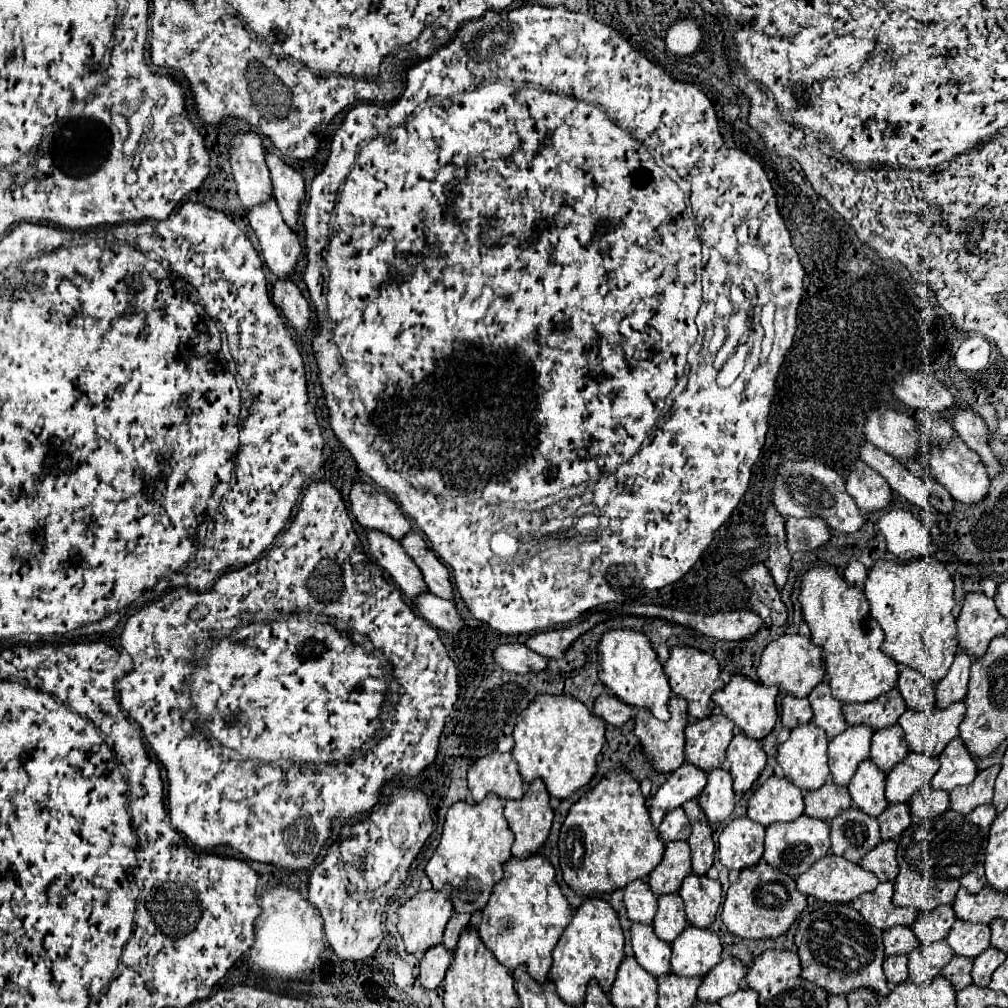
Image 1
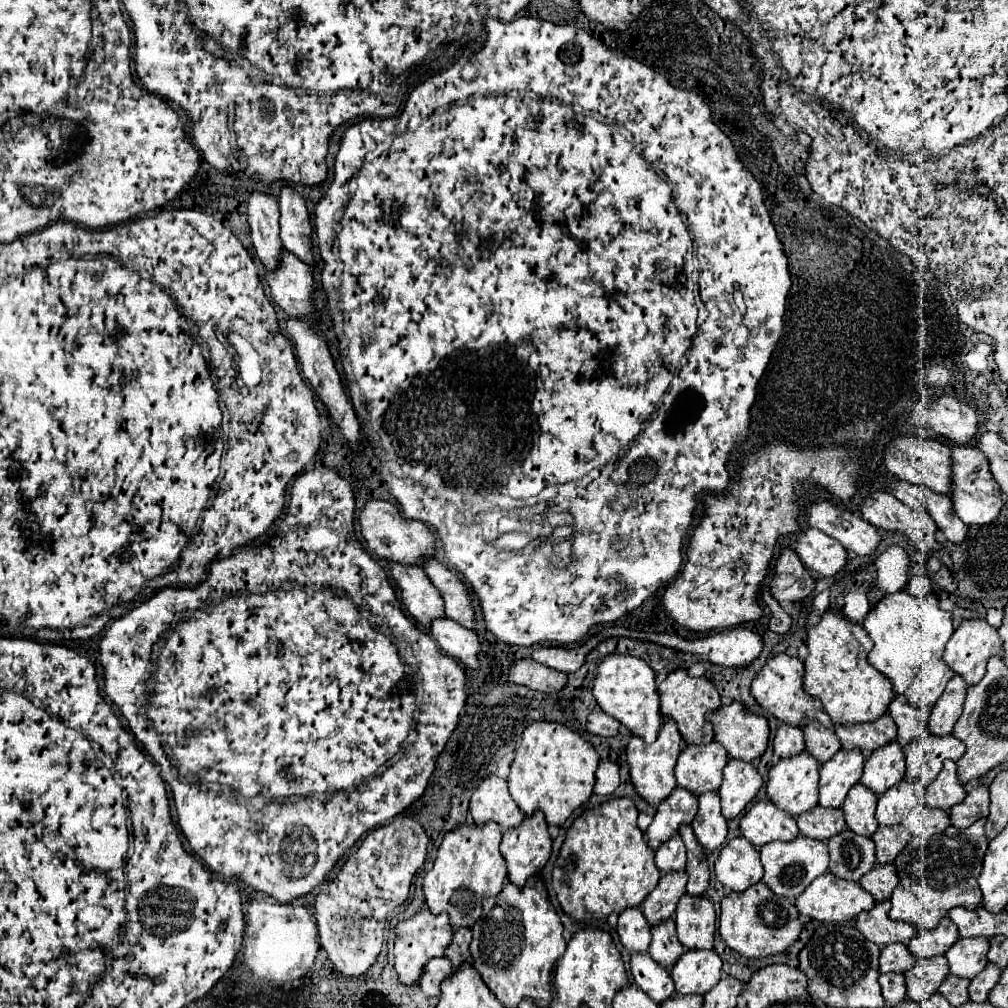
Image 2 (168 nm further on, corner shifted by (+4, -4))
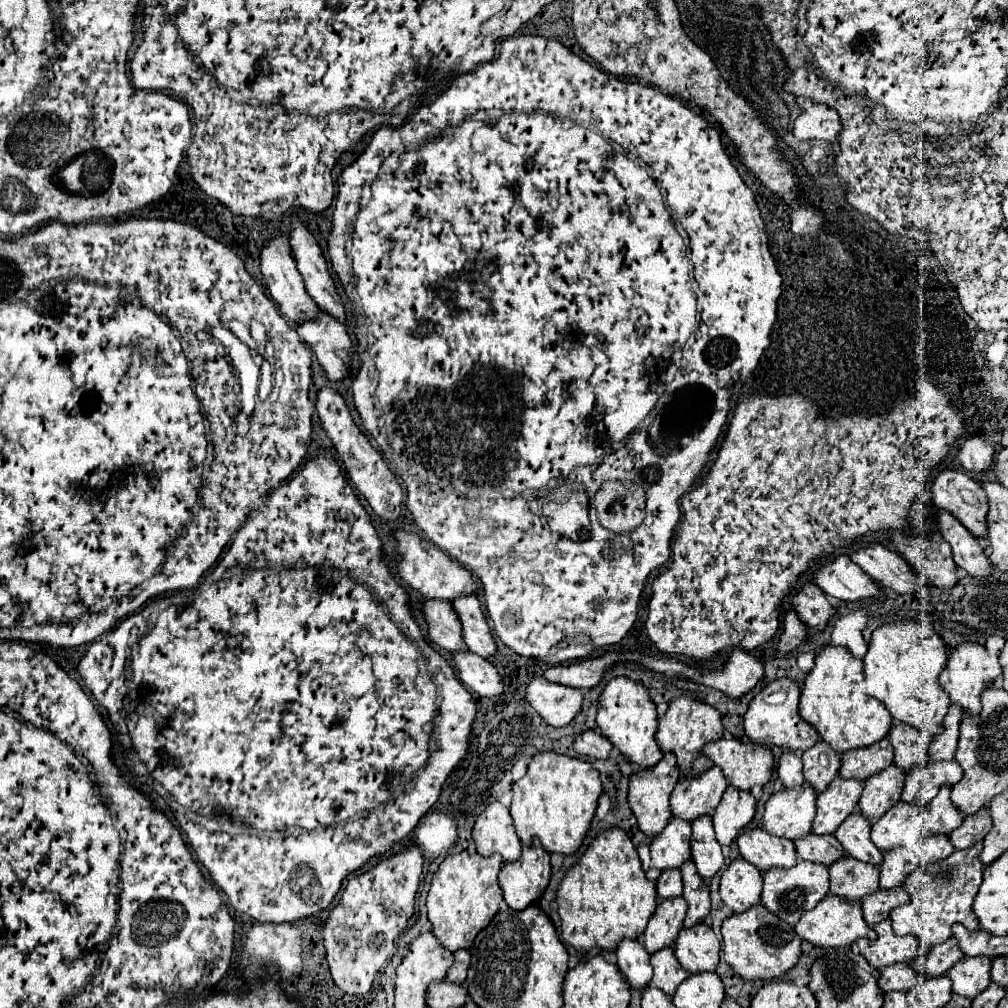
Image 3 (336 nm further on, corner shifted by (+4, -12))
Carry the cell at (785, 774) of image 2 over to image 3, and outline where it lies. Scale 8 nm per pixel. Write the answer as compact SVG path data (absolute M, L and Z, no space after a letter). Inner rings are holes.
M808 781L794 789L780 789L766 801L764 829L772 835L796 841L810 833L816 817L816 793Z

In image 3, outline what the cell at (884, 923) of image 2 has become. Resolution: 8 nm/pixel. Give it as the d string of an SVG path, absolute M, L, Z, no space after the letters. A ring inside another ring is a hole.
M880 921L872 927L876 931L876 941L870 939L860 939L858 947L860 953L868 959L868 963L876 969L882 969L886 965L904 961L910 963L916 955L924 955L928 951L928 947L922 941L916 941L916 937L912 935L896 935L892 931L892 921Z

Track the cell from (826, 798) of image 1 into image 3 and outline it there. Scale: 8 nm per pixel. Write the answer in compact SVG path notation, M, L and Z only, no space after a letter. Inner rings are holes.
M808 833L808 835L800 837L798 841L794 841L794 845L796 845L798 857L802 857L806 861L814 861L814 863L832 865L832 861L836 861L844 855L844 849L834 835Z

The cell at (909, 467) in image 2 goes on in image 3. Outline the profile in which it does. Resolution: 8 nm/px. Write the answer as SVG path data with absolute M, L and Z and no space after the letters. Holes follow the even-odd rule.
M942 469L932 479L932 503L952 513L974 537L984 537L988 501L980 485L964 471Z

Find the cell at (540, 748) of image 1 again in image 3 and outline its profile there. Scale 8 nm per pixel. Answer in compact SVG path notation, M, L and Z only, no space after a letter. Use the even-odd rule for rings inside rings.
M554 751L536 753L526 775L512 785L512 819L516 833L524 845L538 837L550 853L574 853L590 829L598 797L602 793L600 773L584 759L566 757Z

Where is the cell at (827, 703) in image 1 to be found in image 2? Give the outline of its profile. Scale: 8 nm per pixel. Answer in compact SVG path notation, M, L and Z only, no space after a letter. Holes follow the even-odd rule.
M808 723L806 725L804 743L806 743L806 751L812 757L816 757L820 765L824 761L830 761L836 755L836 751L840 751L840 741L838 741L836 733L826 729L820 723Z

